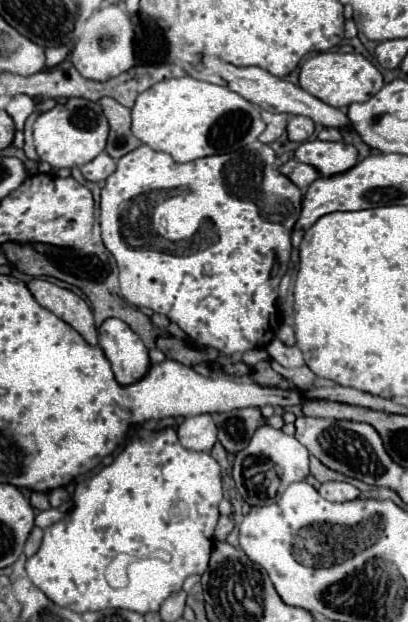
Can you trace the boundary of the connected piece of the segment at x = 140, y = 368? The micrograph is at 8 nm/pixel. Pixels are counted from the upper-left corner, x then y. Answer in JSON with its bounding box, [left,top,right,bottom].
[100,318,150,386]

